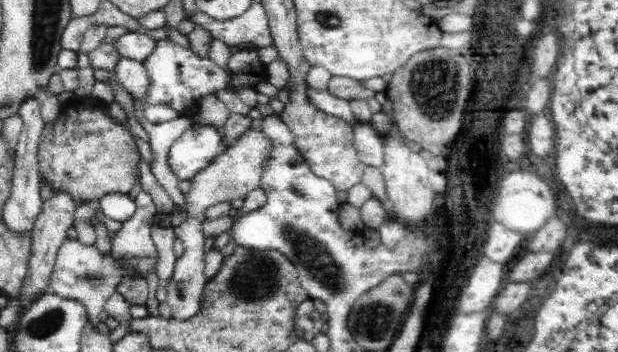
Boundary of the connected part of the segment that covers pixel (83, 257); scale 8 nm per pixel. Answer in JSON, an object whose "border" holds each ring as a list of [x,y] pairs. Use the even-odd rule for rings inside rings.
{"border":[[[67,238],[58,250],[55,266],[49,279],[49,291],[62,299],[74,299],[84,303],[89,324],[93,325],[98,315],[104,310],[108,297],[116,292],[116,286],[126,270],[136,270],[145,278],[148,271],[155,269],[156,272],[157,262],[156,257],[123,256],[114,259],[111,253],[100,255],[95,245],[84,245],[80,240]]]}

